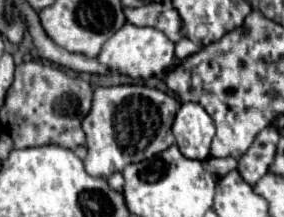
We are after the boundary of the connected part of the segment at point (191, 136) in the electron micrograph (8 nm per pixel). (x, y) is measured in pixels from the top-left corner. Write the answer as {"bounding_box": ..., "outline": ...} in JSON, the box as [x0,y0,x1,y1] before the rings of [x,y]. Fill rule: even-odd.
{"bounding_box":[173,103,215,161],"outline":[[[183,103],[175,115],[173,135],[177,147],[187,155],[187,159],[203,161],[209,157],[215,125],[203,107],[197,103]]]}

